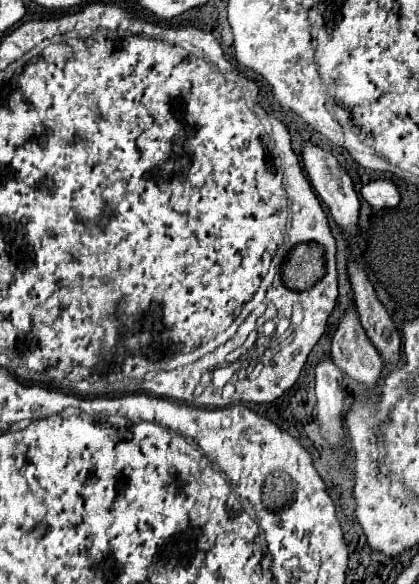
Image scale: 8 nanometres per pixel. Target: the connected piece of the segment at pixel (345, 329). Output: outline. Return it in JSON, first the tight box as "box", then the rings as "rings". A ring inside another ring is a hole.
{"box":[332,306,382,390],"rings":[[[348,306],[338,322],[332,338],[332,360],[352,376],[358,384],[374,390],[382,372],[382,360],[370,338],[366,336],[356,306]]]}

